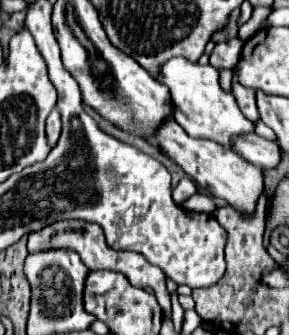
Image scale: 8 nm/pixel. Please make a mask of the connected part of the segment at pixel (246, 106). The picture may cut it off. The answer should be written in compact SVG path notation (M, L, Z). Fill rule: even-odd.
M236 66L232 71L232 94L236 96L236 102L240 106L240 110L244 112L244 116L248 116L248 120L256 122L258 120L258 110L256 110L256 92L252 88L246 88L242 84L238 84L238 74Z

